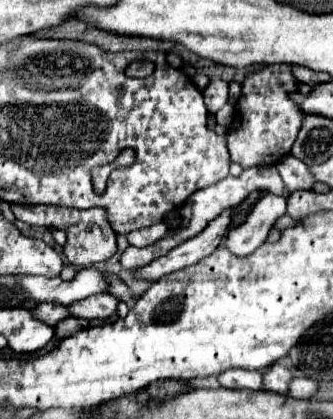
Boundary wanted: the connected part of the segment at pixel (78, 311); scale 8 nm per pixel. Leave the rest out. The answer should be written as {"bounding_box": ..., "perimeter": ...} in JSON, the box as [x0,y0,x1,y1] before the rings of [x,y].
{"bounding_box":[69,292,117,320],"perimeter":[[[101,292],[95,294],[91,298],[85,300],[77,300],[75,304],[69,304],[71,308],[71,316],[75,318],[87,318],[87,320],[95,320],[95,318],[109,318],[115,310],[117,310],[117,298],[111,296],[109,292]]]}

